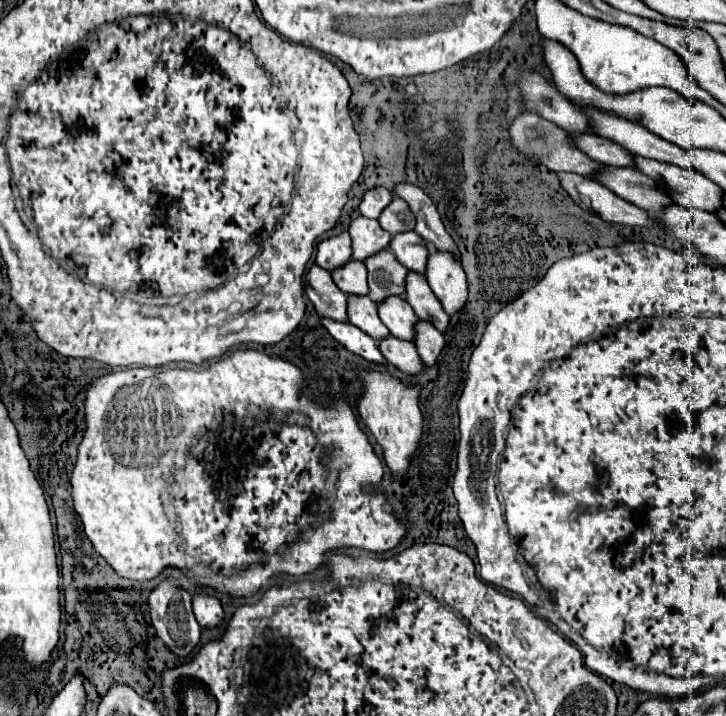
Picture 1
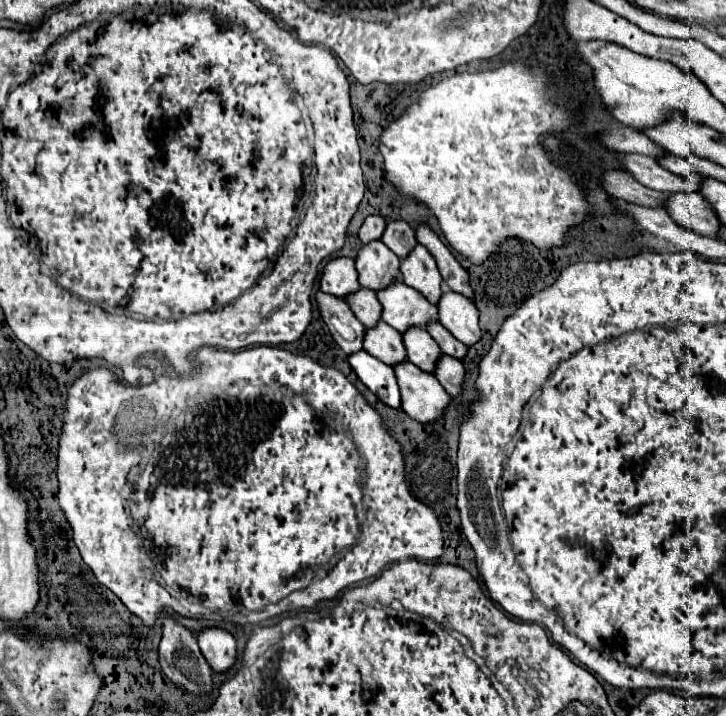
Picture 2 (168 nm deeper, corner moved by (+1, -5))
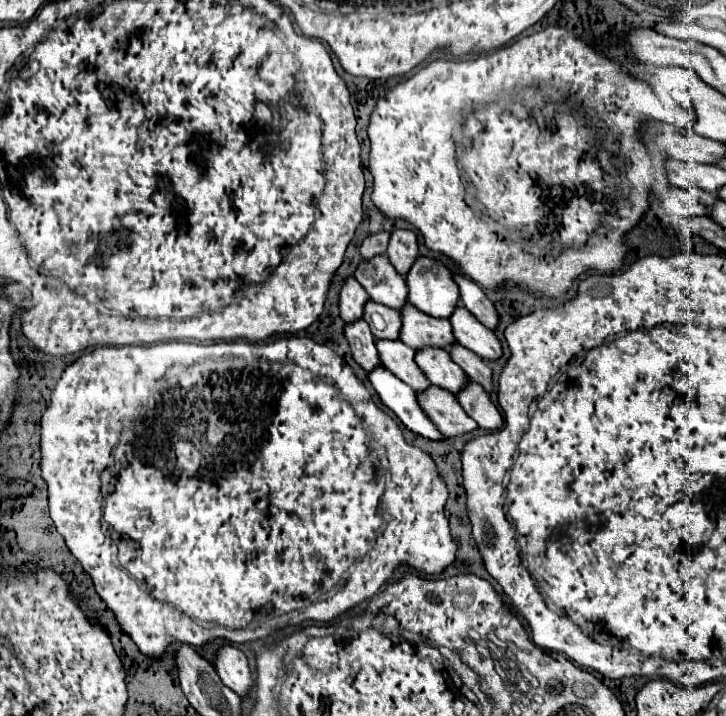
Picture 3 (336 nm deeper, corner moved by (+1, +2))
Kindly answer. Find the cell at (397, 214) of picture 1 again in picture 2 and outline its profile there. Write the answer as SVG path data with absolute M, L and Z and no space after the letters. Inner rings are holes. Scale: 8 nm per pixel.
M391 221L383 233L383 243L399 257L405 259L417 245L415 231L405 221Z

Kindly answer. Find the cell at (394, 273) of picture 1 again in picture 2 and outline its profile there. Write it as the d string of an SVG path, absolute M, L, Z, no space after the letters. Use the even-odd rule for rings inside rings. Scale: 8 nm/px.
M401 281L391 287L391 291L383 291L383 295L377 295L377 299L381 299L383 303L383 321L401 335L411 327L423 329L429 323L439 321L437 307L427 303L423 295L403 285Z

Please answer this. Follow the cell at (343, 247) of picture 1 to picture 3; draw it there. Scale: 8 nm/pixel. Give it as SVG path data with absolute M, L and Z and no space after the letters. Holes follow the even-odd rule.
M347 276L339 290L339 314L345 322L353 322L363 316L363 306L369 300L369 294L365 288L353 278Z

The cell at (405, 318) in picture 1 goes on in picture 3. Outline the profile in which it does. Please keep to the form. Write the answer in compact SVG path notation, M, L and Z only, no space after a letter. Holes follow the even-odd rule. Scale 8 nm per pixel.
M423 348L423 352L415 354L415 362L429 382L453 394L457 394L465 384L467 374L451 360L449 352L443 352L443 348Z

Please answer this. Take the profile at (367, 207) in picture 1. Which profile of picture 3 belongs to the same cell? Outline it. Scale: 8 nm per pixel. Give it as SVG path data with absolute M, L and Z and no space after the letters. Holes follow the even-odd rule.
M381 230L381 232L375 232L375 234L369 234L363 244L361 244L361 256L363 258L371 258L375 254L383 254L387 250L387 242L389 242L389 232Z

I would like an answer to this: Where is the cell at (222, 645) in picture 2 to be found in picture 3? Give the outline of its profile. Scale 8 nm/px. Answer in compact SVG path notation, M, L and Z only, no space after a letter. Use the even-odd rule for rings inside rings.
M231 644L219 646L215 652L215 670L217 670L221 682L225 686L229 686L233 692L237 692L241 696L245 696L249 692L253 678L251 678L249 666L247 666L247 658L239 648L235 648Z

